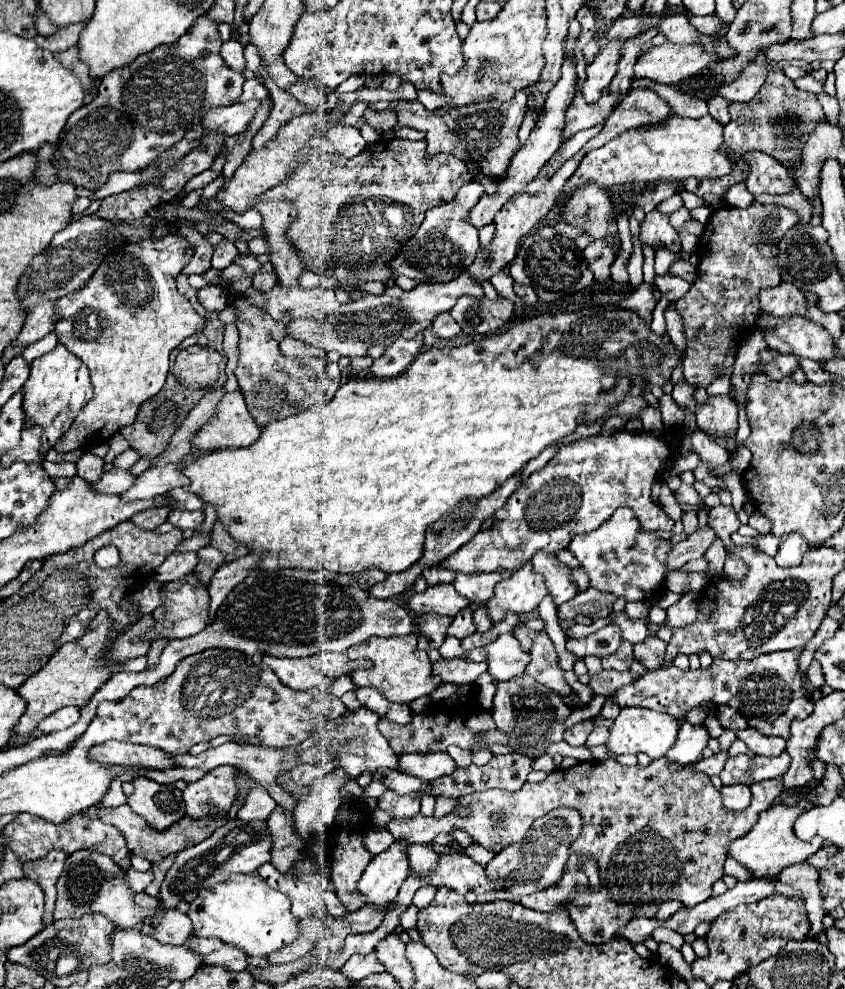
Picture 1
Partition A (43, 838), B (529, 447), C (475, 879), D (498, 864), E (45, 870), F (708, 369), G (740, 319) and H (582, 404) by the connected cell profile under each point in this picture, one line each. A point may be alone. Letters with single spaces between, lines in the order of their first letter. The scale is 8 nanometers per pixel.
A
B H
C
D
E
F G

